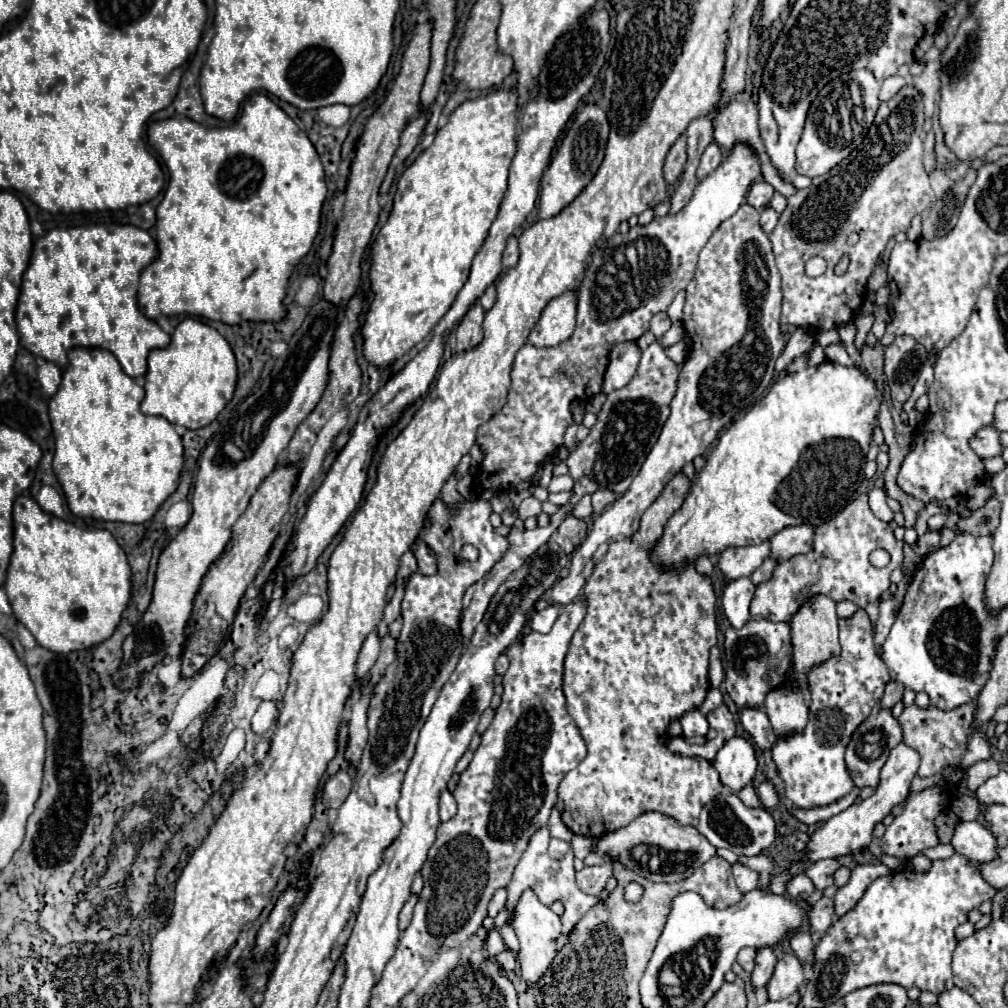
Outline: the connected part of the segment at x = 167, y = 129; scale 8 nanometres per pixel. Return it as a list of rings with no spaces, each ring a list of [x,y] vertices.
[[[258,92],[258,94],[252,94],[244,102],[242,114],[232,128],[204,128],[188,118],[182,118],[182,120],[170,118],[170,120],[162,120],[162,122],[152,122],[148,126],[148,144],[152,148],[156,148],[156,152],[162,156],[162,160],[168,168],[168,174],[170,174],[170,182],[168,182],[166,194],[164,194],[160,206],[156,208],[158,258],[148,268],[144,268],[144,272],[140,274],[140,288],[138,288],[140,312],[150,320],[156,320],[158,316],[184,314],[184,316],[196,316],[196,318],[204,318],[204,320],[224,322],[228,326],[236,326],[242,320],[272,322],[272,324],[284,320],[286,318],[284,298],[286,298],[288,280],[290,280],[292,272],[296,270],[296,266],[302,262],[302,258],[310,252],[310,248],[318,236],[322,204],[328,194],[324,166],[320,162],[316,148],[308,140],[308,136],[294,124],[294,120],[278,104],[274,104],[266,94]]]

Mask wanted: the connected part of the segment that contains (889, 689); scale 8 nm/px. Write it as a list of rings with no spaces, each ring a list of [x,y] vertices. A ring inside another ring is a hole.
[[[890,680],[890,682],[886,684],[886,688],[884,688],[884,696],[882,696],[880,706],[882,706],[882,708],[892,708],[896,702],[902,700],[902,694],[904,694],[904,686],[902,686],[900,682]]]

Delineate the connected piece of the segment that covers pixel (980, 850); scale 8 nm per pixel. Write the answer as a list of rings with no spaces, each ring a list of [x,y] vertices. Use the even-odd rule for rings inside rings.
[[[978,820],[974,822],[958,822],[954,828],[954,836],[950,840],[954,850],[966,856],[972,862],[986,864],[998,858],[996,836]]]

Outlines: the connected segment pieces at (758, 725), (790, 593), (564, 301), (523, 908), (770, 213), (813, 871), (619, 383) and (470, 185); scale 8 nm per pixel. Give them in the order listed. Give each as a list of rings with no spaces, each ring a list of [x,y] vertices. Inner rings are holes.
[[[748,708],[748,710],[742,710],[742,716],[740,716],[740,722],[744,726],[744,730],[748,732],[750,740],[764,752],[768,754],[772,750],[772,746],[776,744],[776,736],[770,728],[770,722],[768,722],[768,716],[764,710],[756,710],[756,708]]]
[[[860,494],[840,514],[816,528],[812,552],[780,562],[772,578],[756,588],[752,616],[762,616],[772,622],[790,622],[800,606],[818,594],[824,594],[834,602],[850,600],[858,608],[866,608],[870,602],[878,602],[888,592],[890,572],[902,564],[902,546],[904,542],[894,538],[892,528],[872,514],[868,508],[868,496]],[[876,548],[890,554],[892,560],[886,568],[874,568],[870,564],[868,556]]]
[[[564,292],[548,302],[528,342],[534,346],[558,346],[566,342],[576,326],[576,294]]]
[[[524,892],[520,904],[516,904],[516,916],[512,918],[512,928],[520,940],[520,950],[518,950],[520,976],[528,986],[536,986],[558,954],[556,938],[560,936],[560,928],[562,928],[560,918],[548,906],[540,904],[534,892]]]
[[[764,208],[760,214],[760,226],[764,230],[764,234],[770,234],[774,230],[774,226],[778,224],[778,214],[774,212],[774,208]]]
[[[818,860],[806,868],[806,874],[812,878],[816,888],[828,888],[834,884],[834,872],[840,868],[838,860]]]
[[[624,342],[616,344],[610,352],[610,364],[604,374],[604,392],[610,394],[612,390],[624,388],[636,374],[638,362],[640,362],[640,348],[636,342]]]
[[[498,88],[474,100],[466,100],[452,112],[450,122],[438,130],[432,146],[424,150],[400,176],[394,194],[394,208],[374,242],[370,256],[374,300],[362,326],[364,356],[370,364],[384,368],[408,354],[434,330],[454,304],[458,292],[468,280],[472,260],[484,244],[508,190],[508,168],[518,150],[518,122],[520,108],[514,90]]]

